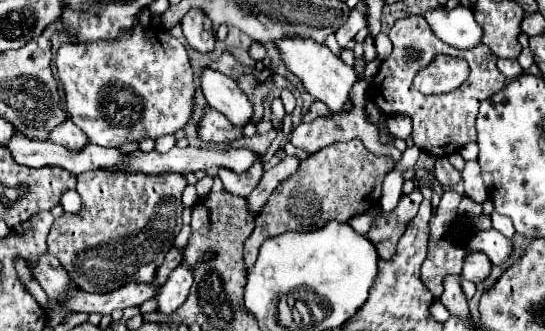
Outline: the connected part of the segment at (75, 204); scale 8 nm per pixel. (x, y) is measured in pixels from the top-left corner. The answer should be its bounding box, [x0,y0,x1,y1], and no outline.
[60,189,82,213]

